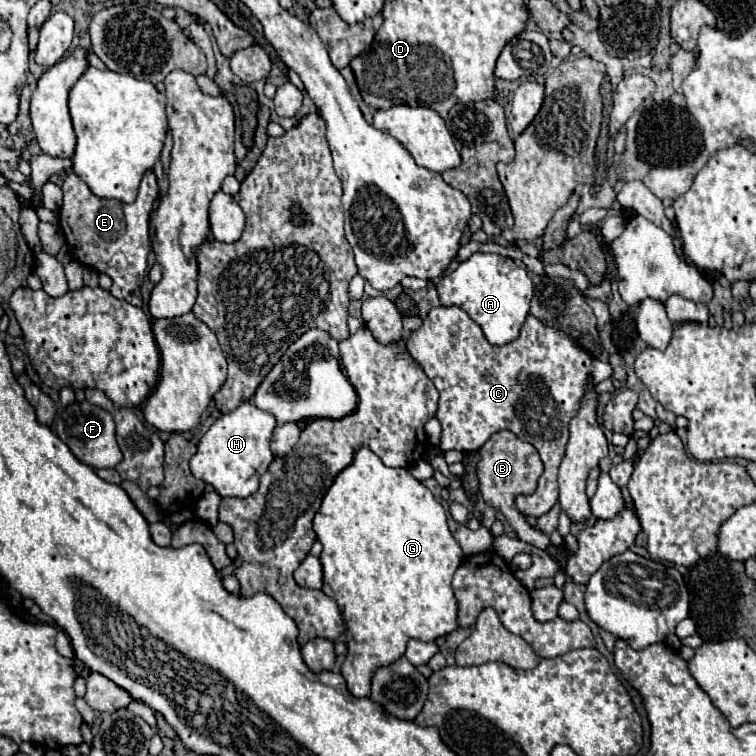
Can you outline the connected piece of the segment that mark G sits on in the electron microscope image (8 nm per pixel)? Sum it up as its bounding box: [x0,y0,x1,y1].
[314,449,464,697]

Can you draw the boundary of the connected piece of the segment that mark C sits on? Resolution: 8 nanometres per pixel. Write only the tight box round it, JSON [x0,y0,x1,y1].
[408,307,612,517]

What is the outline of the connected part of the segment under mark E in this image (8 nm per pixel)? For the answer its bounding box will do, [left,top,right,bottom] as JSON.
[60,171,158,299]

